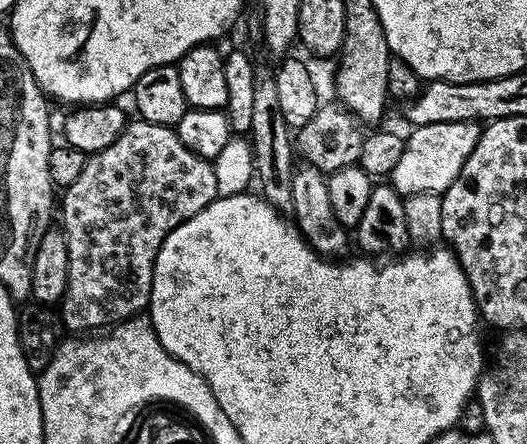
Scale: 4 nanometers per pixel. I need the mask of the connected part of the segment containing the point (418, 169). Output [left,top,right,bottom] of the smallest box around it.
[391,121,481,195]

